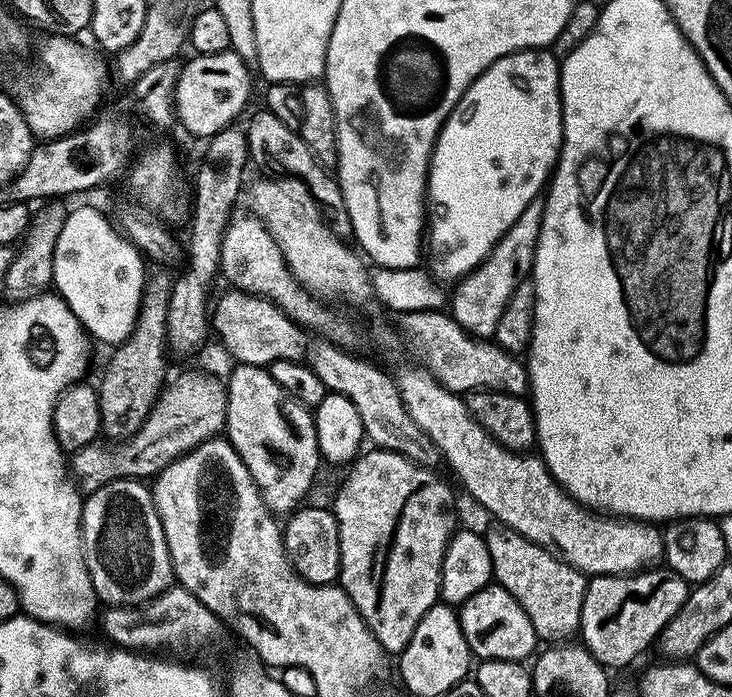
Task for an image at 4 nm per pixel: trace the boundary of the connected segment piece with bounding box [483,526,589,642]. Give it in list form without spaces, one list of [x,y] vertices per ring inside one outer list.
[[[492,527],[496,528],[490,529],[489,532],[485,531],[483,538],[486,542],[486,550],[490,550],[490,562],[495,583],[510,590],[510,594],[514,594],[514,598],[518,598],[518,606],[522,606],[522,610],[526,610],[526,618],[530,618],[530,626],[534,626],[537,637],[541,641],[571,641],[580,631],[582,602],[588,589],[589,577],[579,572],[574,566],[570,566],[565,560],[560,560],[554,554],[550,554],[542,546],[530,542],[513,528]]]

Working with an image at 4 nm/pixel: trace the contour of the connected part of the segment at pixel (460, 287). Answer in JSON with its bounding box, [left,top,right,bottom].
[450,198,544,338]

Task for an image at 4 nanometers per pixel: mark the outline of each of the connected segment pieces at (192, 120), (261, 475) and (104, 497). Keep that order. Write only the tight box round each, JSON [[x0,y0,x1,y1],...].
[[174,50,253,138],[224,364,318,514],[83,479,174,607]]

